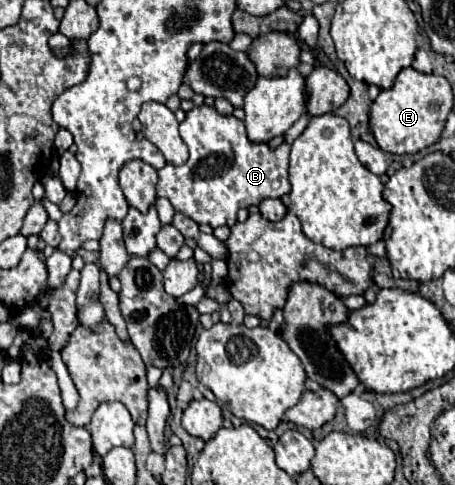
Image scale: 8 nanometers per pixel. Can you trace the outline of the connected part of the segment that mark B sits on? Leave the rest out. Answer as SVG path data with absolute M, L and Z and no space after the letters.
M208 105L194 107L186 113L184 123L180 123L180 135L188 145L190 159L180 167L162 167L158 171L156 189L158 197L166 197L178 213L196 223L208 223L214 229L220 225L234 227L240 207L258 205L268 197L280 199L290 193L288 143L282 143L276 149L270 149L264 143L250 143L242 121L234 115L224 117Z

